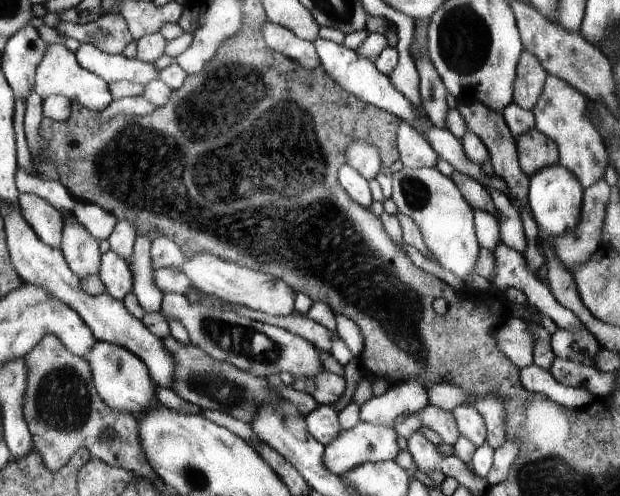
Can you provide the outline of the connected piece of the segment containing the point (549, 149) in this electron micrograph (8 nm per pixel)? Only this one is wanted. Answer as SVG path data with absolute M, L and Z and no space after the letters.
M536 127L527 134L516 138L519 151L519 162L525 173L532 177L545 166L556 164L559 161L559 147L549 136L546 136Z

